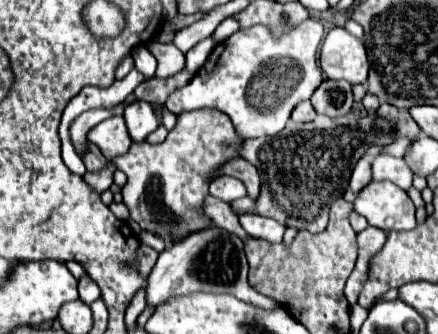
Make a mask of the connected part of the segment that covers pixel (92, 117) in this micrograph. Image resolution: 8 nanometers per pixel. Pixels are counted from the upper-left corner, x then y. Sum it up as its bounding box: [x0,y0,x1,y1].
[70,103,126,155]

